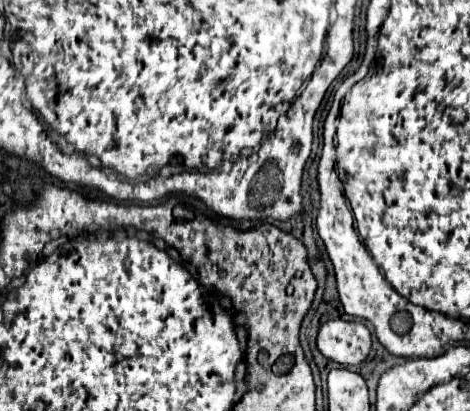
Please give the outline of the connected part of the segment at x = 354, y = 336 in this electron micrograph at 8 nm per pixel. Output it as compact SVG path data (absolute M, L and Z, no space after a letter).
M331 320L321 326L317 348L341 366L361 366L371 352L371 332L359 322Z

